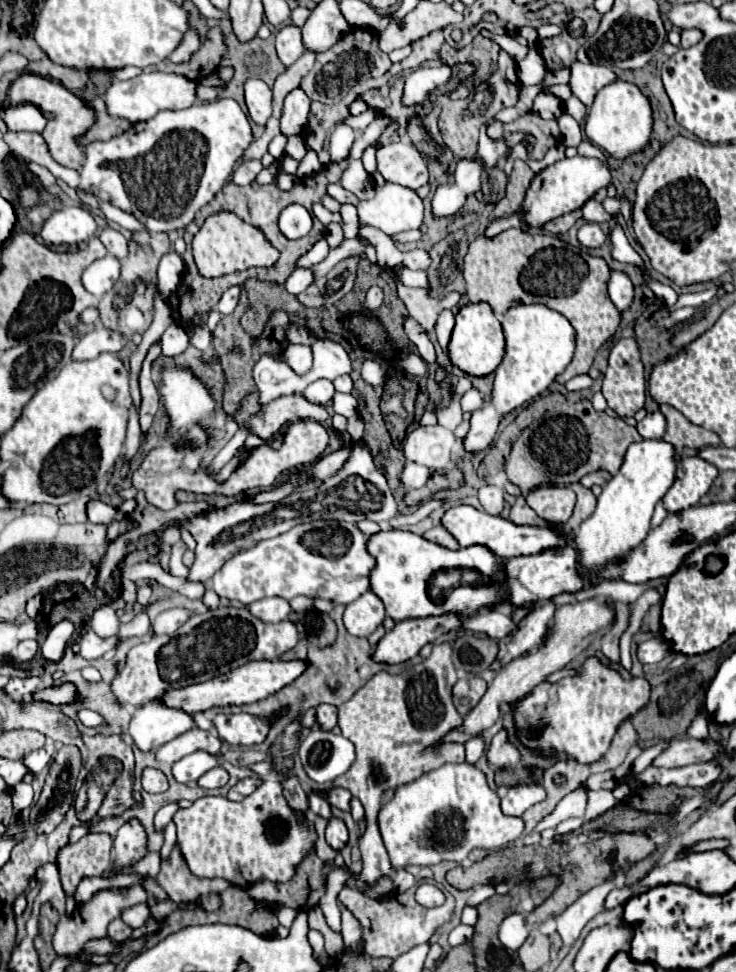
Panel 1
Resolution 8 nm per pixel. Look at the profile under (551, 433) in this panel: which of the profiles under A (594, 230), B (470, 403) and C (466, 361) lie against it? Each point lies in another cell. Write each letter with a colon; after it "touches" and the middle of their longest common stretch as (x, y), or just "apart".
A: apart
B: apart
C: apart

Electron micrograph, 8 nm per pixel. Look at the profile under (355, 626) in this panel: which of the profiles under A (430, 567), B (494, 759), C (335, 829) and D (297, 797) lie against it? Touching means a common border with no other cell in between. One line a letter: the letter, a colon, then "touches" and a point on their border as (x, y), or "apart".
A: touches (379, 599)
B: apart
C: apart
D: apart

